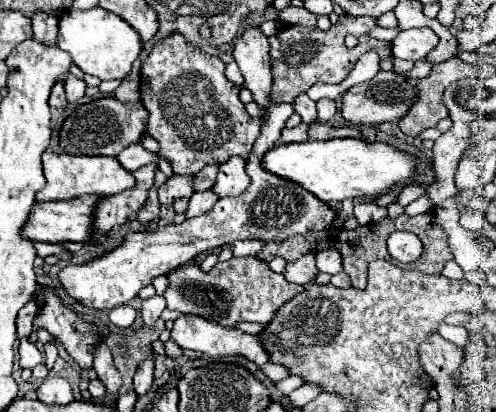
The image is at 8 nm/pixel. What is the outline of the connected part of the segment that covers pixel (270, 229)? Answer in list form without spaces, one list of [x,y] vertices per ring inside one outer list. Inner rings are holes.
[[[245,28],[243,34],[235,40],[233,50],[235,62],[239,64],[241,74],[245,78],[243,86],[253,92],[253,102],[265,110],[261,134],[247,158],[247,174],[251,178],[251,186],[235,198],[221,198],[209,212],[195,218],[187,218],[183,224],[171,224],[155,232],[147,230],[127,234],[125,242],[117,250],[89,264],[63,268],[59,272],[59,282],[69,292],[71,298],[79,300],[83,306],[111,310],[115,306],[133,300],[141,288],[151,284],[155,276],[175,270],[177,266],[193,260],[201,252],[233,244],[235,240],[283,242],[295,234],[323,232],[333,224],[337,212],[329,204],[325,204],[319,198],[313,198],[311,192],[295,186],[295,182],[287,182],[285,178],[277,178],[277,174],[267,174],[267,170],[263,170],[263,154],[267,154],[267,150],[277,146],[287,118],[295,112],[291,104],[271,102],[273,78],[269,50],[271,48],[267,36],[263,36],[259,28]]]

